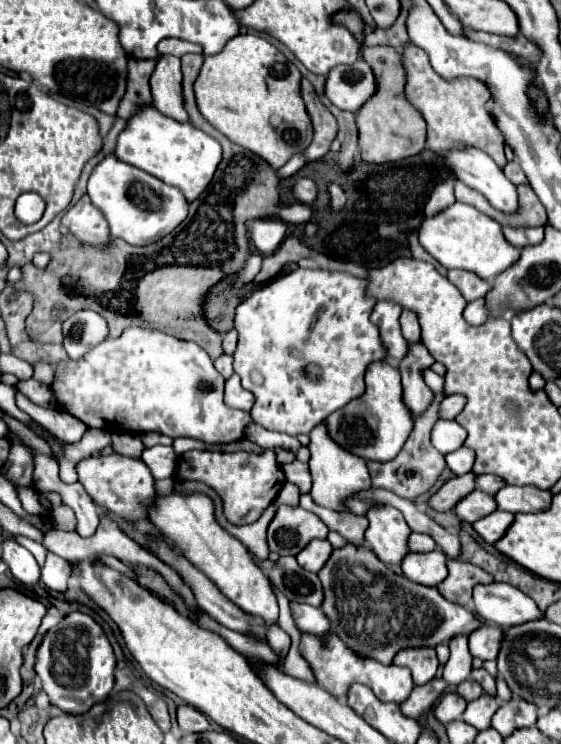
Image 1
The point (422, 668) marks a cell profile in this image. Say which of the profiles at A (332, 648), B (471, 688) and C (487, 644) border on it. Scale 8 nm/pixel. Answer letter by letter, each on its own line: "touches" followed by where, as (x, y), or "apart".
A: touches (408, 669)
B: apart
C: apart

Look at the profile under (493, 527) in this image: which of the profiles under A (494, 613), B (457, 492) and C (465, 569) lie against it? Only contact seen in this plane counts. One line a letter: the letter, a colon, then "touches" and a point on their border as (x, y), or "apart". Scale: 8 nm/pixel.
A: apart
B: apart
C: apart

